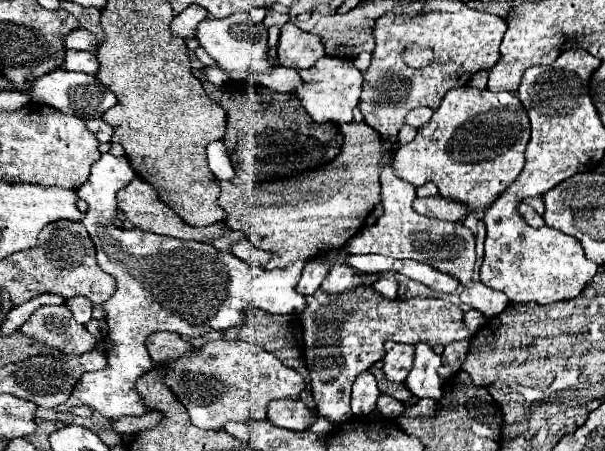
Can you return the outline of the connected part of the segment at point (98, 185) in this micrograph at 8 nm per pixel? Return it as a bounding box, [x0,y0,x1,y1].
[76,154,306,420]

